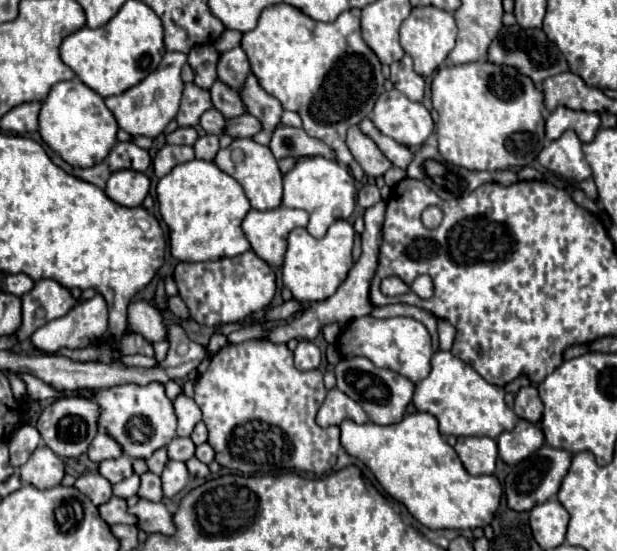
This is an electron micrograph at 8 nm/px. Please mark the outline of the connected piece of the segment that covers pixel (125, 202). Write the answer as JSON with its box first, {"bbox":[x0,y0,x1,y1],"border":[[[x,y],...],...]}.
{"bbox":[105,170,149,208],"border":[[[135,170],[113,172],[111,178],[107,180],[105,194],[121,206],[127,206],[127,208],[141,206],[145,196],[149,194],[149,178]]]}

